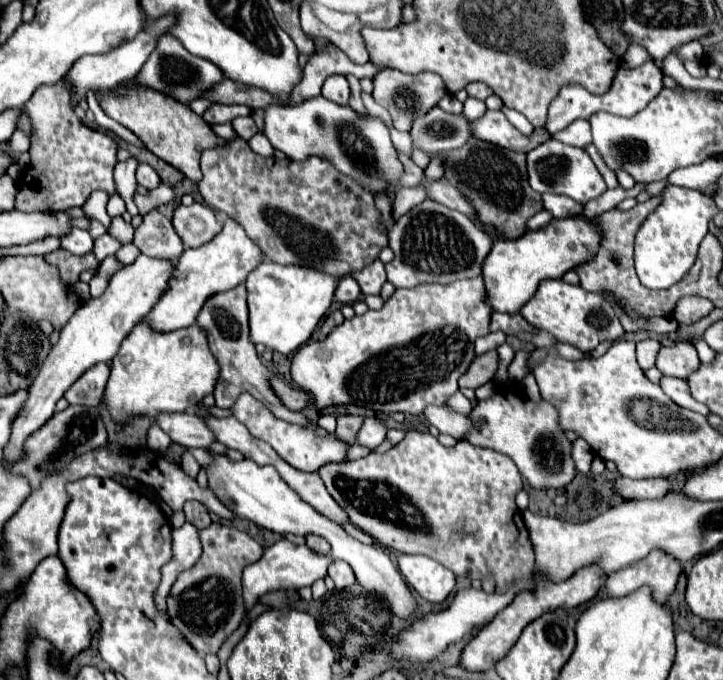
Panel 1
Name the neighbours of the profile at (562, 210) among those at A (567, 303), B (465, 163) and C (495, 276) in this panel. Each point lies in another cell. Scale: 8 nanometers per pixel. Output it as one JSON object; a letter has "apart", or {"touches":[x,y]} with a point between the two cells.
{"A":"apart","B":{"touches":[541,202]},"C":{"touches":[566,217]}}

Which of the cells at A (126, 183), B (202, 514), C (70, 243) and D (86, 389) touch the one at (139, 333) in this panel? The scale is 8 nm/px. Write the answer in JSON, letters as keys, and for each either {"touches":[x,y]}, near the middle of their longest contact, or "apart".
{"A":"apart","B":"apart","C":"apart","D":{"touches":[106,383]}}

